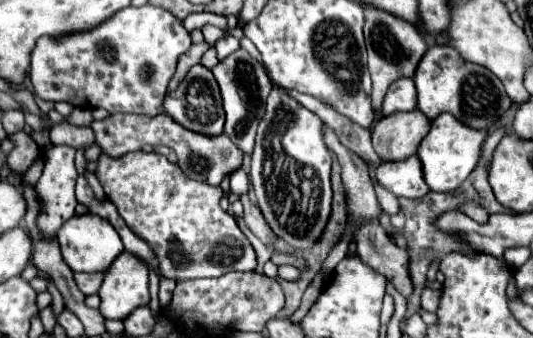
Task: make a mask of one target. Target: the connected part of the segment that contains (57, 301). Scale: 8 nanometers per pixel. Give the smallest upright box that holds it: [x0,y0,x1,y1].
[36,268,64,317]

